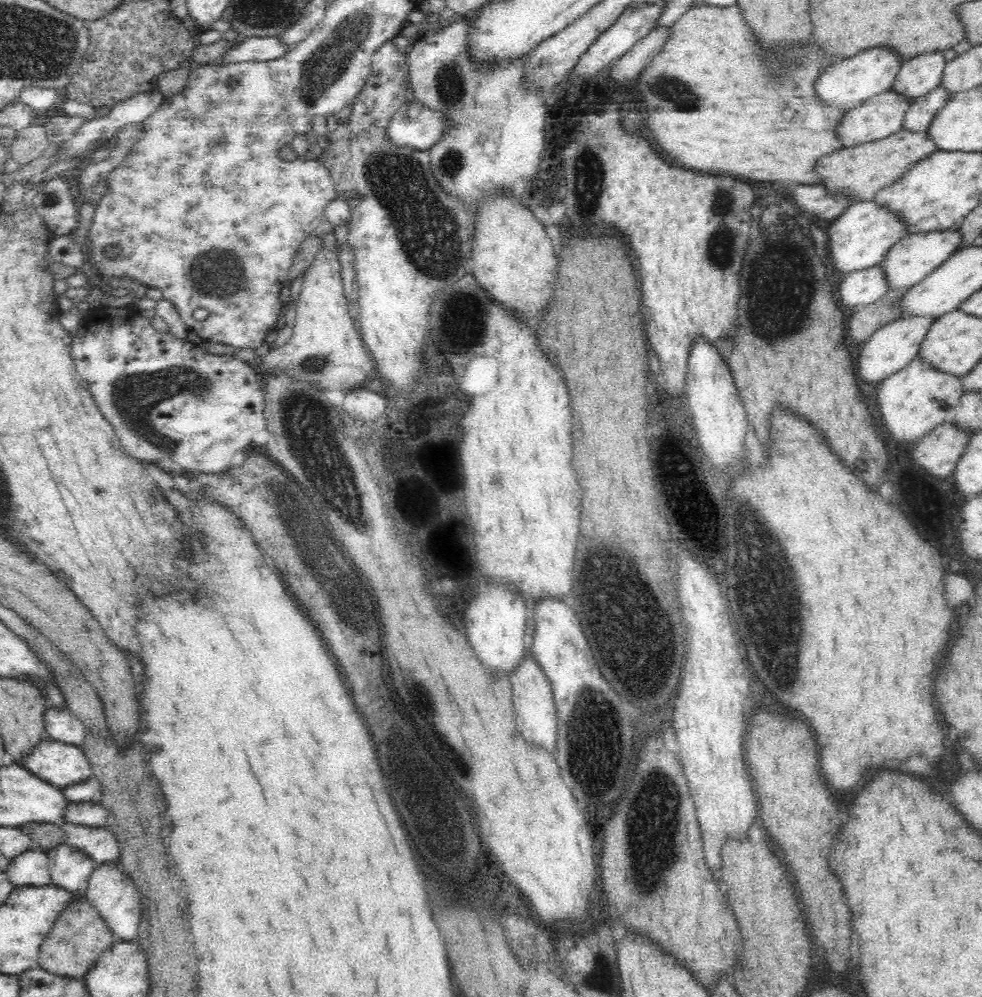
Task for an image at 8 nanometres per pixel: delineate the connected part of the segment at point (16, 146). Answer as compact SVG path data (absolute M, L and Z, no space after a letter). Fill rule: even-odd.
M36 122L22 130L13 132L12 139L9 150L12 158L19 165L28 164L41 156L49 144L42 122Z

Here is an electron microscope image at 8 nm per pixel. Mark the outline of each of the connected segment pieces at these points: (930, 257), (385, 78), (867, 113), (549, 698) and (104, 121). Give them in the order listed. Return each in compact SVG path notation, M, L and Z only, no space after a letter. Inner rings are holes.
M960 229L932 232L908 233L902 236L890 250L888 250L884 260L882 260L882 267L886 273L886 282L888 288L897 289L910 287L918 284L924 280L935 268L938 268L945 260L948 260L954 252L960 248L962 242L962 231Z
M391 40L382 44L373 55L371 75L356 96L354 109L348 116L351 137L363 133L372 126L386 127L389 124L391 116L406 102L406 89L410 87L408 76L406 53L398 50Z
M890 89L866 100L860 107L847 110L846 114L842 116L840 124L836 126L840 144L846 148L853 147L862 143L880 140L890 136L893 132L898 132L903 128L904 116L906 116L906 111L910 109L913 102L908 100L906 96L897 94L896 91Z
M528 649L524 658L518 661L517 667L509 674L511 682L513 709L515 710L515 721L520 735L538 747L544 747L546 750L556 753L557 739L557 710L553 699L552 687L538 665L538 661L533 658L531 650Z
M155 88L153 91L145 92L144 94L138 94L132 96L130 99L126 99L114 106L111 110L106 110L101 117L86 121L76 132L72 138L66 140L64 144L61 144L60 149L54 159L52 164L64 159L65 156L76 156L82 159L81 154L86 152L90 146L92 146L94 141L106 141L110 139L115 134L119 134L121 130L130 126L134 123L143 123L151 114L158 111L158 108L163 104L163 95Z

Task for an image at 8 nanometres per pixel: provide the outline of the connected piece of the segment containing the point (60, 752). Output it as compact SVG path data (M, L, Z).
M50 738L42 739L26 753L21 758L21 765L60 789L93 776L82 747Z

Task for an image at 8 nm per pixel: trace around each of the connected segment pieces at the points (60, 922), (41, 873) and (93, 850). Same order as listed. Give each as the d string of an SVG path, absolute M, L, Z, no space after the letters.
M75 897L63 908L45 936L38 962L40 967L48 972L60 976L64 974L66 977L82 981L80 978L86 974L86 970L92 967L102 952L115 941L112 931L108 929L104 919L87 897Z
M26 850L10 860L5 873L15 887L46 886L52 884L47 853Z
M62 818L58 820L57 825L64 831L65 843L86 853L96 865L120 866L119 842L106 826L89 827L70 824Z

